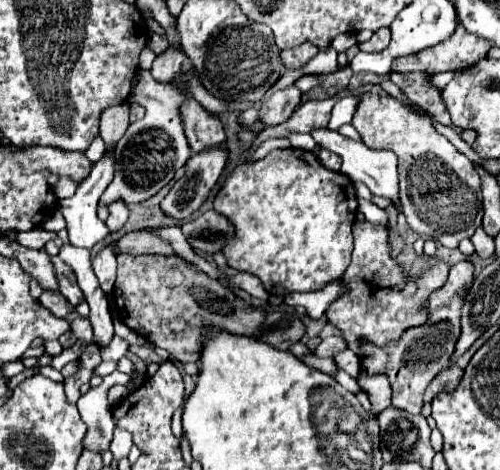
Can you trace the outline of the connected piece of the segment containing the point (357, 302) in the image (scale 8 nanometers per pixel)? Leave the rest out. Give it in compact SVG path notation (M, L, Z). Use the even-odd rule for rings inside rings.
M355 221L353 237L355 237L353 259L343 275L345 293L327 307L325 315L327 321L341 331L347 349L351 349L355 355L361 355L359 347L363 341L369 341L377 347L385 347L387 343L397 341L401 333L407 331L409 327L423 325L427 321L429 295L437 291L441 285L445 285L451 265L445 261L437 261L431 269L425 269L415 279L417 291L413 295L403 295L405 287L403 267L391 257L387 227L373 225L369 221Z

